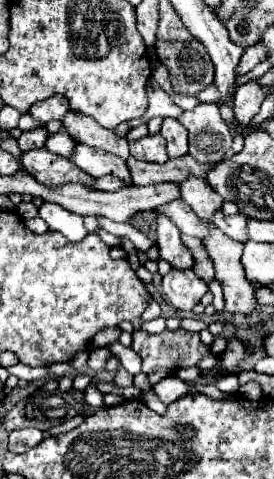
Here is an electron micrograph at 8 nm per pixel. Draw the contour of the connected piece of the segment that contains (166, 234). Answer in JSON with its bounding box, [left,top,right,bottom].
[156,214,194,270]

